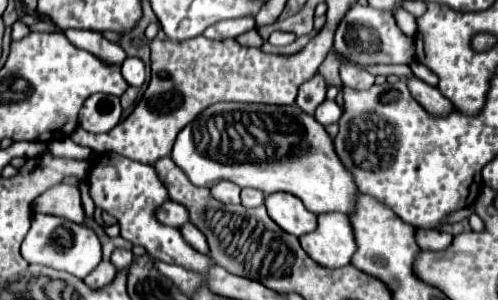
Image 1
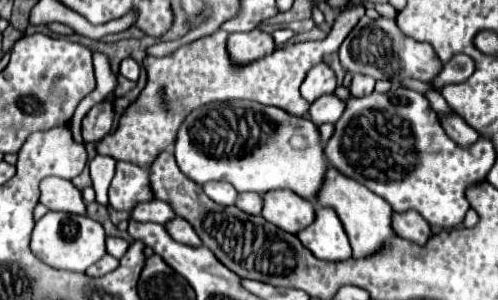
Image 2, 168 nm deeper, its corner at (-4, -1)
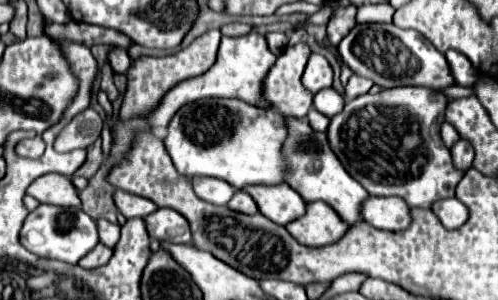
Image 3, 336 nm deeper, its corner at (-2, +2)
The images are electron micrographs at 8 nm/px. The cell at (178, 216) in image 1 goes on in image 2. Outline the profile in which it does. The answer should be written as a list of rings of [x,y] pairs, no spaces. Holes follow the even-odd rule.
[[[155,199],[155,201],[147,201],[147,203],[137,205],[137,209],[131,213],[131,217],[137,221],[153,221],[153,223],[165,225],[175,217],[175,211],[169,203]]]

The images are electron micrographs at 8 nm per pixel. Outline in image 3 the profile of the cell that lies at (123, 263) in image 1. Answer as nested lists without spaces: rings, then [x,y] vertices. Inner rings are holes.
[[[103,218],[97,220],[97,230],[99,230],[99,242],[103,242],[105,246],[113,248],[119,240],[119,224],[111,224]]]

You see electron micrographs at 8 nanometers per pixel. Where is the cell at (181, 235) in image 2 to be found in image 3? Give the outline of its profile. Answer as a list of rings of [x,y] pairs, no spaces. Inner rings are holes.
[[[157,208],[155,214],[145,218],[145,224],[151,238],[173,244],[191,244],[189,222],[171,208]]]

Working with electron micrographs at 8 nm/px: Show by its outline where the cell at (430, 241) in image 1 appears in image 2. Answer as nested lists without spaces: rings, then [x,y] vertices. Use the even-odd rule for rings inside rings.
[[[393,213],[393,229],[397,229],[399,237],[419,245],[425,245],[433,237],[429,223],[417,217],[417,213]]]

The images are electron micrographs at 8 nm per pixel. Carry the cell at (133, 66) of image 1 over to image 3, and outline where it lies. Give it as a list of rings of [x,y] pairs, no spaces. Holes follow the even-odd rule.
[[[111,48],[107,54],[107,60],[109,60],[113,72],[119,72],[119,74],[125,74],[127,68],[131,66],[131,58],[127,56],[127,50],[123,50],[123,48]]]

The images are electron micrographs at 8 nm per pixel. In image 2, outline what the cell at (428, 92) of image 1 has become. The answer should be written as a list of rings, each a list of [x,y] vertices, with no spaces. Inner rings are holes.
[[[439,113],[439,121],[443,129],[449,133],[449,137],[453,137],[453,141],[457,141],[459,145],[469,145],[479,137],[479,133],[473,127],[469,127],[457,113],[449,113],[449,115]]]

